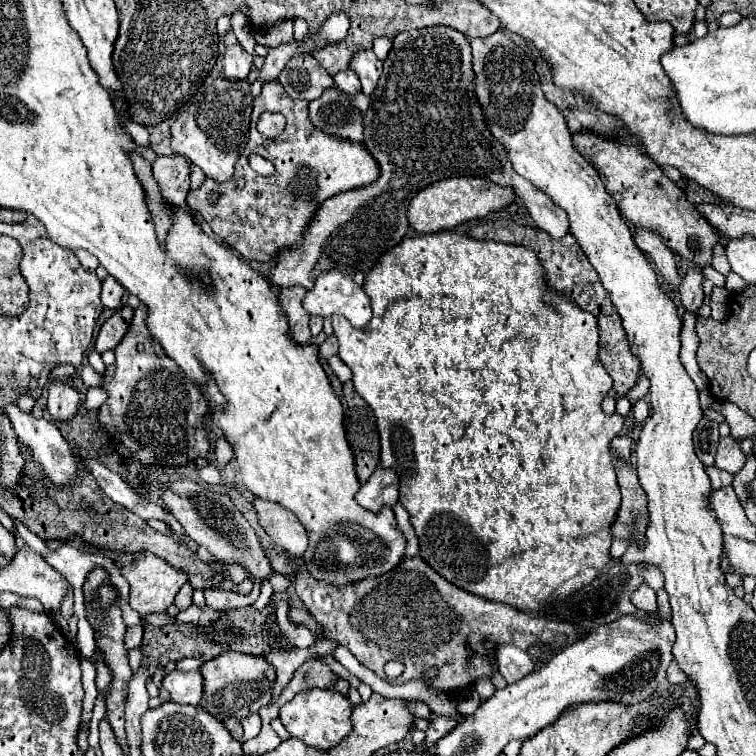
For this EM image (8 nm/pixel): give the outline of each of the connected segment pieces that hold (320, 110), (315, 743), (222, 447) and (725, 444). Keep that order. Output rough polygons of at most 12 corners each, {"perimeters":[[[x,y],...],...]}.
{"perimeters":[[[333,86],[309,102],[313,126],[363,140],[363,112]],[[309,688],[281,706],[293,738],[329,750],[351,730],[347,696]],[[225,436],[215,442],[219,464],[234,458],[233,447]],[[731,436],[721,438],[715,466],[737,474],[747,456]]]}

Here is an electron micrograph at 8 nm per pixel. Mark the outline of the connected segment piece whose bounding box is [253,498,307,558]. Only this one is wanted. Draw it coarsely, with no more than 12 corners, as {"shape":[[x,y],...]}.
{"shape":[[255,498],[259,524],[293,558],[307,550],[307,532],[293,512]]}

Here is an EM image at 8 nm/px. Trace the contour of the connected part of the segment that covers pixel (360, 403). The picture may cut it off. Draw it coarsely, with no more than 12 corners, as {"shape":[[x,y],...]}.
{"shape":[[343,384],[347,442],[365,484],[379,464],[373,410]]}

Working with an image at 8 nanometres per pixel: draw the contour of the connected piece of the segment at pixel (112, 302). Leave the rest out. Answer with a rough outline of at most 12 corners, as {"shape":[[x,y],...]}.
{"shape":[[107,276],[103,280],[101,302],[105,308],[117,308],[123,286]]}

